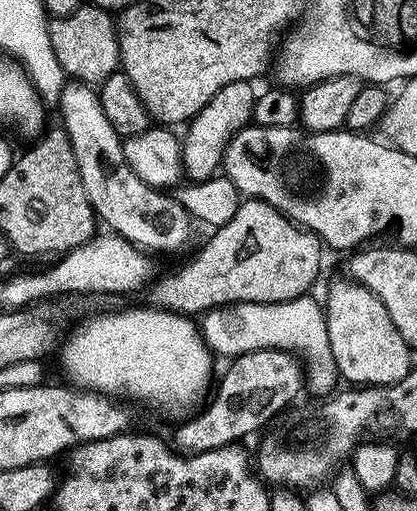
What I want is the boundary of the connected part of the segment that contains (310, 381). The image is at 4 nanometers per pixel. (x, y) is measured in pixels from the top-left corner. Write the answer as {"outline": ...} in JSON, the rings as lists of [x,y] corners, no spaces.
{"outline":[[[301,295],[285,302],[241,302],[232,310],[237,319],[233,321],[231,311],[213,307],[206,311],[199,322],[201,337],[214,355],[234,358],[249,351],[279,350],[294,353],[305,361],[305,388],[315,396],[330,395],[339,382],[337,365],[331,355],[330,337],[324,309],[313,298]]]}

